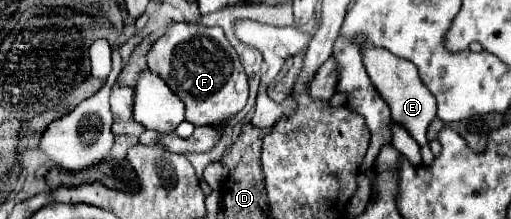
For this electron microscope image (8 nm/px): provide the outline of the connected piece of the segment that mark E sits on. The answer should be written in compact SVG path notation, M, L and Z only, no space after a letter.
M367 48L363 58L365 58L363 60L365 70L367 70L373 86L377 88L379 96L385 100L385 104L391 110L391 120L395 124L399 124L401 128L405 128L419 146L425 146L427 128L435 118L435 98L433 98L433 94L427 92L425 84L421 82L415 64L391 54L389 50L383 50L383 48Z

